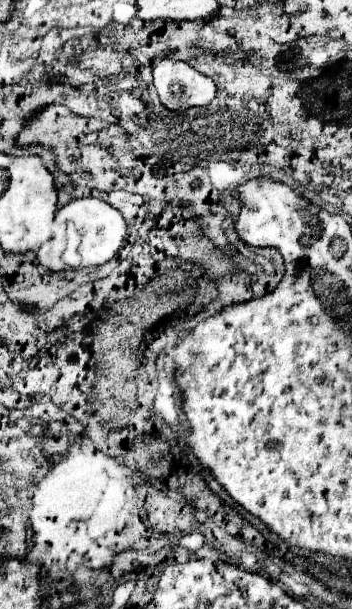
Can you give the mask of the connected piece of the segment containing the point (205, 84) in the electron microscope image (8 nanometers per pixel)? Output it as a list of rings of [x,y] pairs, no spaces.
[[[162,59],[154,67],[154,87],[158,89],[160,101],[170,109],[210,105],[216,93],[210,77],[176,59]]]

